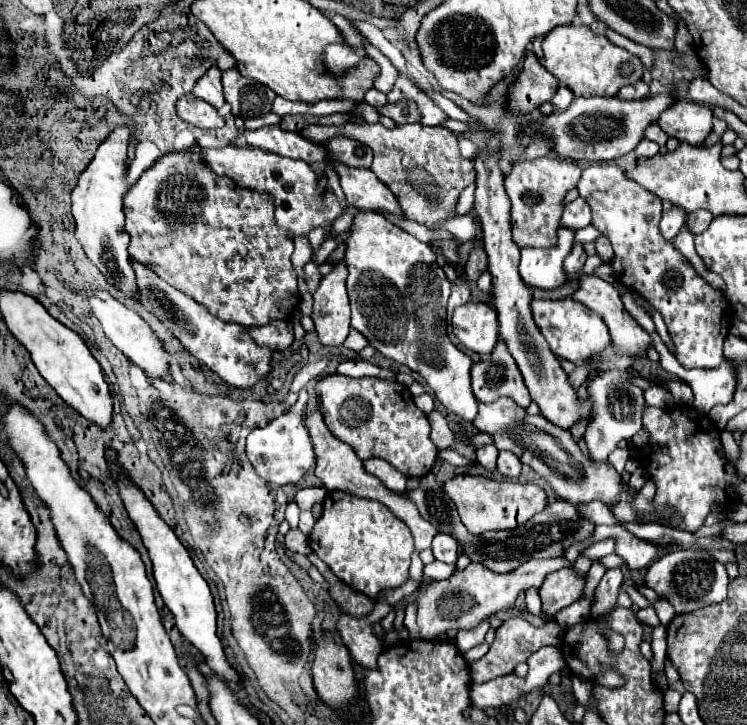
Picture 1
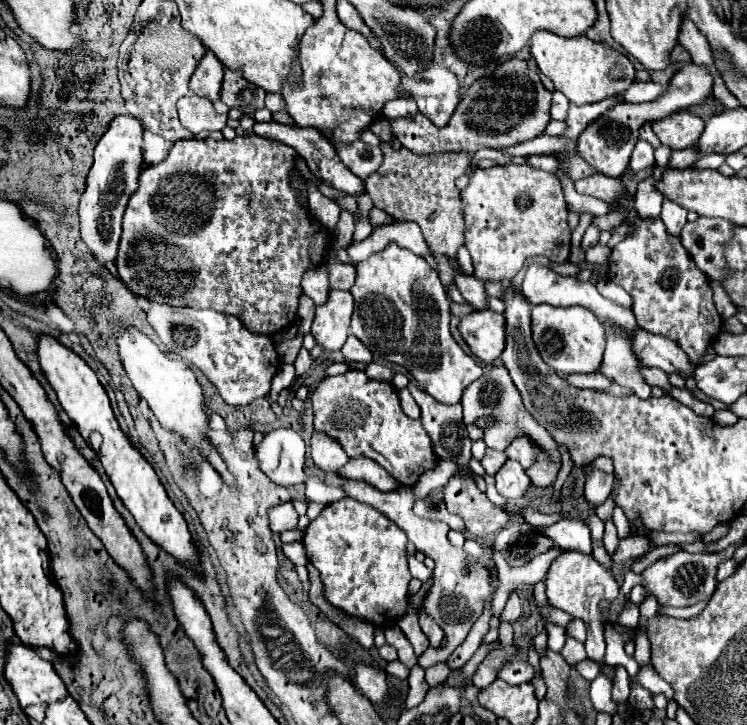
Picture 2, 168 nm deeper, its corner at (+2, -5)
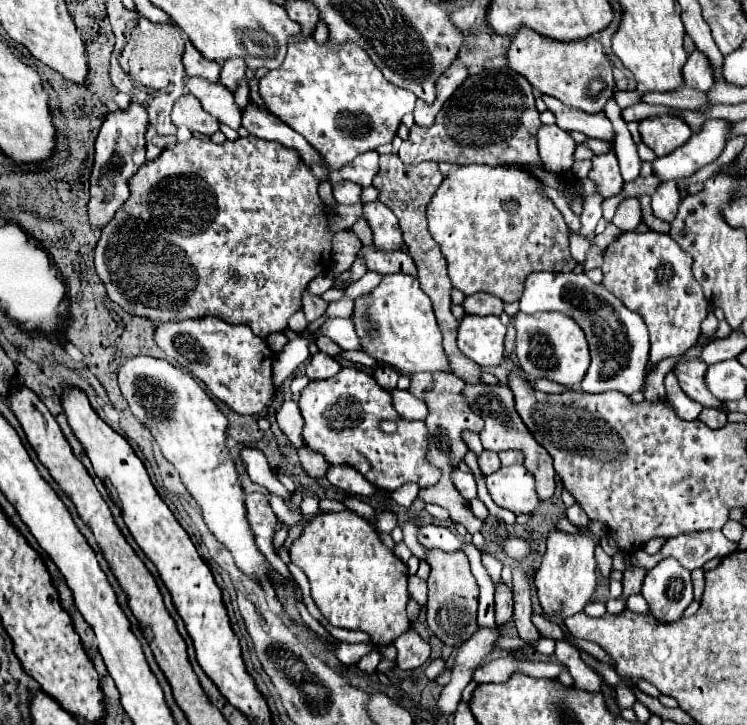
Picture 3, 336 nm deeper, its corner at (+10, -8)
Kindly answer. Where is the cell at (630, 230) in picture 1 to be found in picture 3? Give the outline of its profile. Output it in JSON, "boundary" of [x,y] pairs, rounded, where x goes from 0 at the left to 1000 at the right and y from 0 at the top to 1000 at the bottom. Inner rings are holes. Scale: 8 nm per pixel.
{"boundary":[[[833,321],[811,346],[806,393],[841,426],[857,432],[870,459],[870,503],[892,492],[916,490],[937,465],[937,446],[948,434],[948,415],[926,382],[926,354],[894,321]]]}

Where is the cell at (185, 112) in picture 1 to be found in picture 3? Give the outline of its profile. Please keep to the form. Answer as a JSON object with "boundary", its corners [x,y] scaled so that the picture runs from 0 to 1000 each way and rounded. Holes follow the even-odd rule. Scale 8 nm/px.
{"boundary":[[[244,131],[230,150],[230,170],[238,172],[249,172],[254,181],[265,181],[270,186],[286,186],[295,175],[295,170],[273,156],[268,139],[262,139],[262,134],[257,131]]]}

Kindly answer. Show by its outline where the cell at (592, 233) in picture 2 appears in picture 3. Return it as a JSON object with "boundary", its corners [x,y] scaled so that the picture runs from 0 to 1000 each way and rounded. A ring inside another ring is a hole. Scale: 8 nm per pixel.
{"boundary":[[[801,269],[782,274],[782,291],[779,291],[779,297],[776,297],[776,305],[779,305],[776,324],[784,327],[784,330],[787,330],[790,324],[795,324],[795,316],[798,316],[803,299],[806,299],[806,286],[803,286],[803,280],[806,280],[806,274],[803,274]]]}

